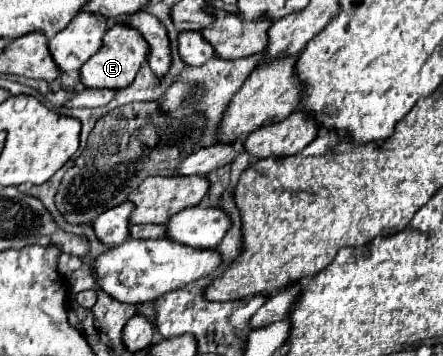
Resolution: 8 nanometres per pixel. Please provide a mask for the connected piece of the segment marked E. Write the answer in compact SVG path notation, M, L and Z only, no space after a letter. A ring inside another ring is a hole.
M114 25L106 31L106 37L102 41L102 49L98 49L96 55L92 55L82 67L80 67L80 81L84 87L98 87L98 89L126 89L140 65L146 61L148 57L148 45L146 41L140 37L140 33L136 33L132 27L126 25Z

